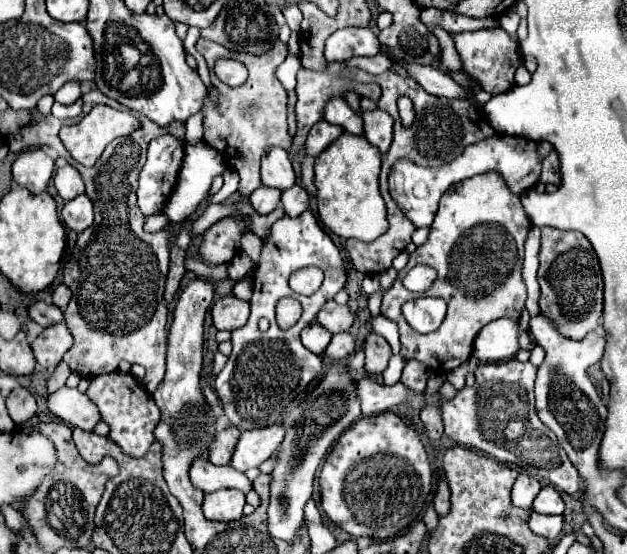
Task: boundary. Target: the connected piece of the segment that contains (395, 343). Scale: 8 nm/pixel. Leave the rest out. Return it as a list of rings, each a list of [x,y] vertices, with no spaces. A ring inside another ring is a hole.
[[[384,315],[378,317],[370,317],[372,329],[375,333],[386,333],[388,343],[392,345],[392,353],[396,355],[400,351],[400,341],[398,341],[398,325],[394,321],[390,321]]]

